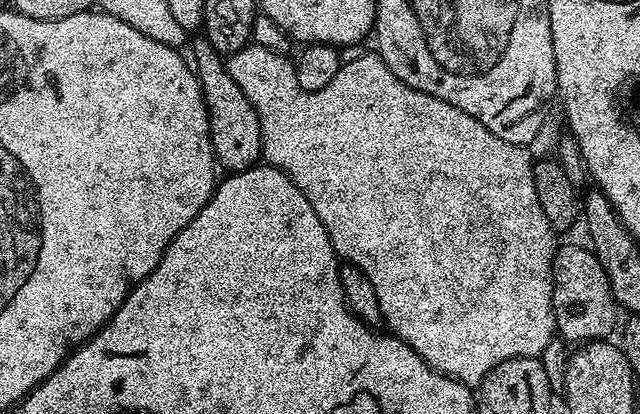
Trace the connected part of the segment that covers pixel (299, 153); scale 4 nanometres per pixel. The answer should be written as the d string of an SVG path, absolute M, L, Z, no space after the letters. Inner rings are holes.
M249 43L231 54L226 64L230 78L238 83L238 87L242 87L260 120L263 160L275 169L284 170L298 191L310 199L310 207L314 207L318 219L322 219L322 227L326 227L330 235L330 243L337 258L358 267L369 277L370 283L374 283L374 291L378 291L378 307L382 307L387 328L402 338L432 369L469 387L479 386L486 374L506 359L539 357L546 343L557 336L556 316L552 310L552 260L558 248L558 233L553 229L550 219L546 219L542 203L538 203L532 170L534 157L528 154L529 150L523 145L498 139L498 135L494 135L494 131L486 131L486 127L474 119L474 115L466 115L466 111L402 83L402 79L398 79L398 75L386 67L380 54L375 51L364 53L341 68L336 80L327 87L328 101L316 101L320 99L314 99L313 94L298 87L296 66L287 60L289 58L283 53Z

